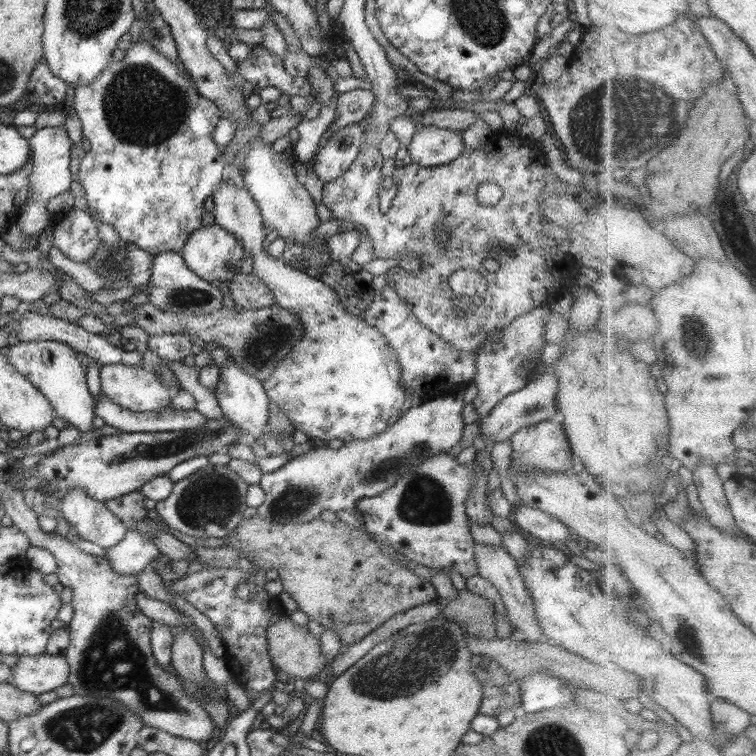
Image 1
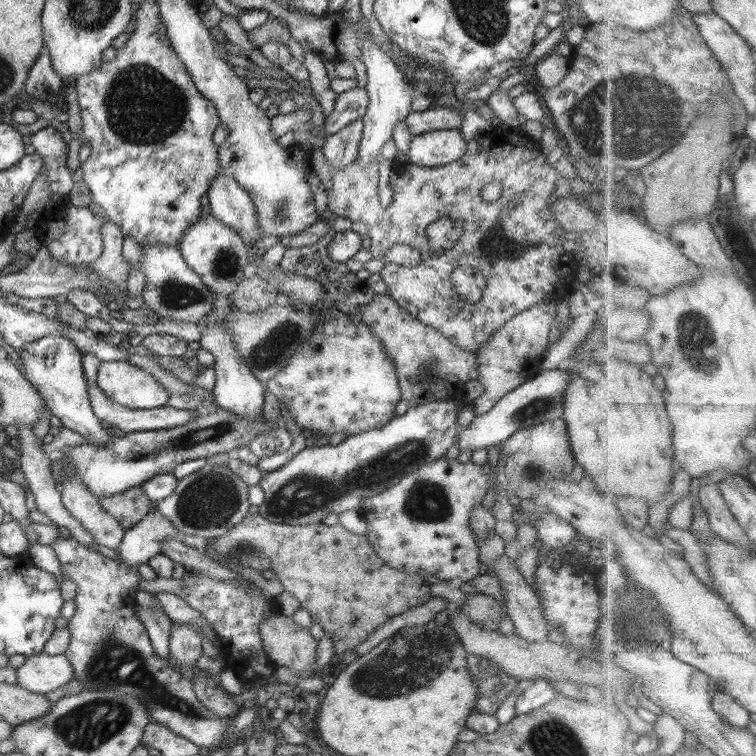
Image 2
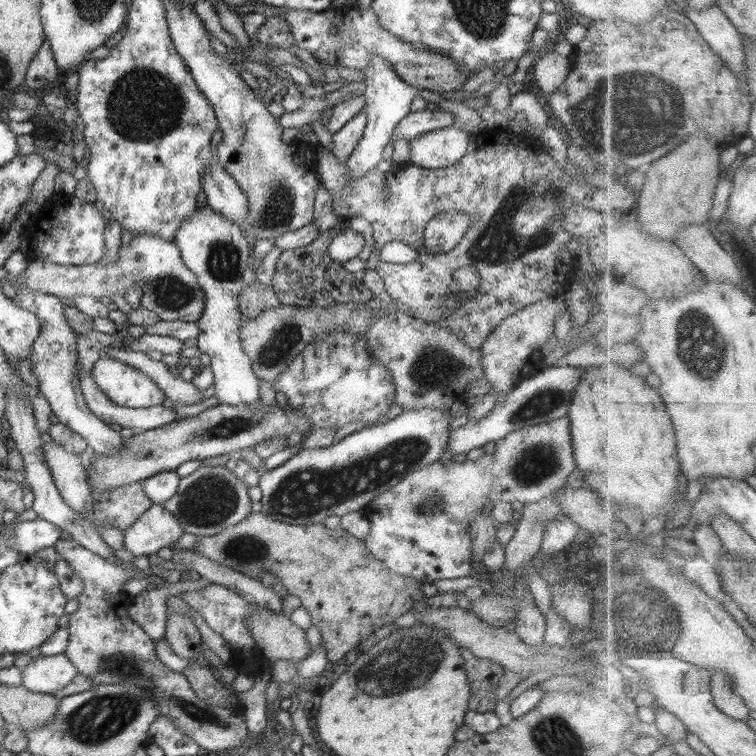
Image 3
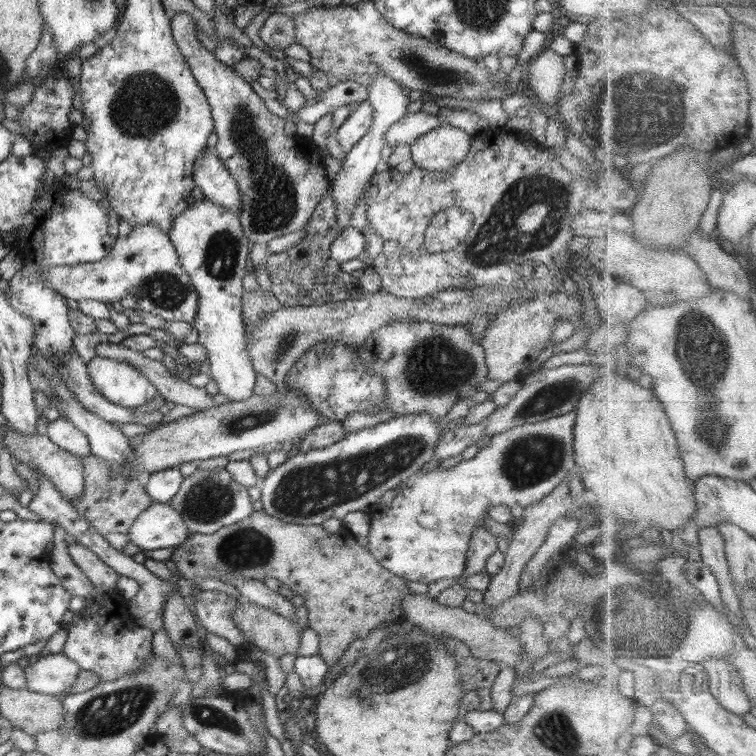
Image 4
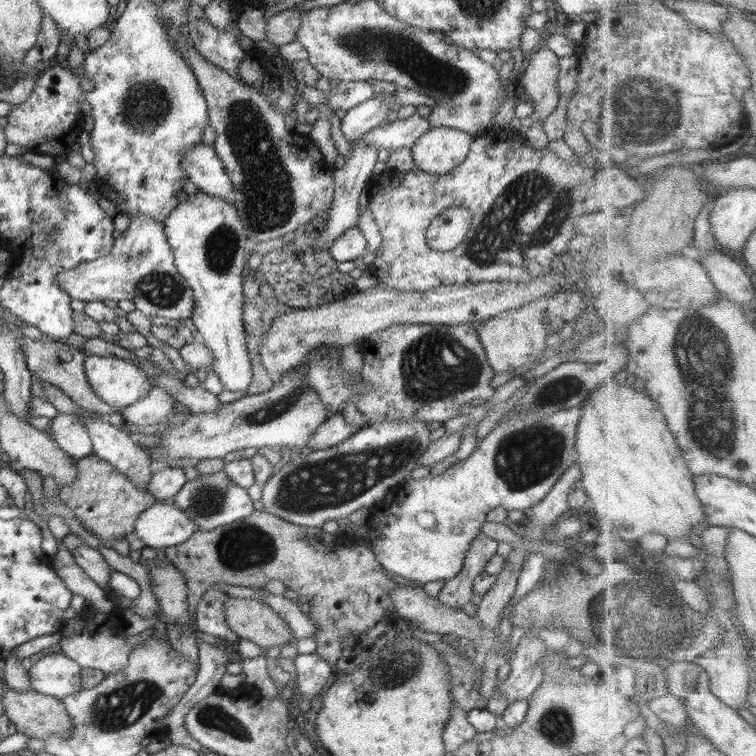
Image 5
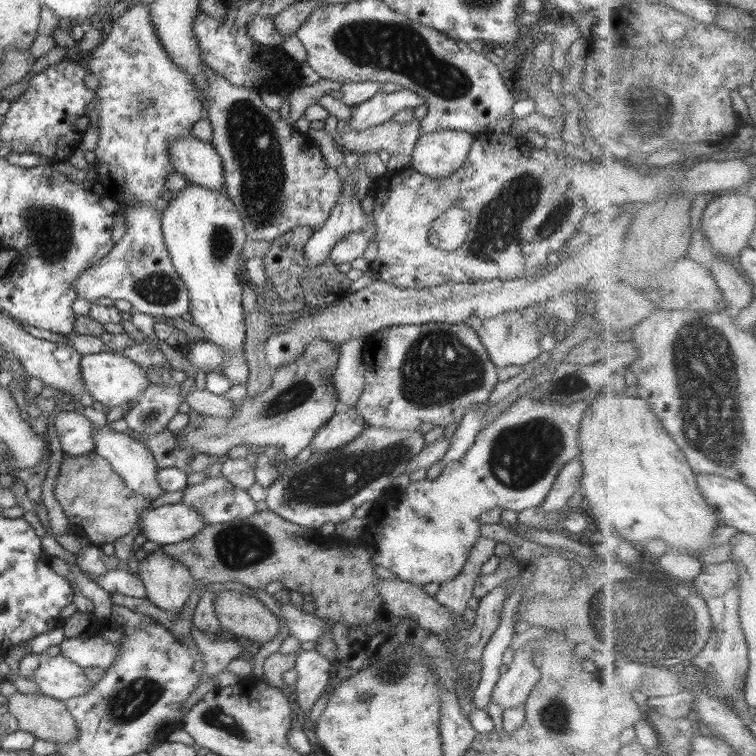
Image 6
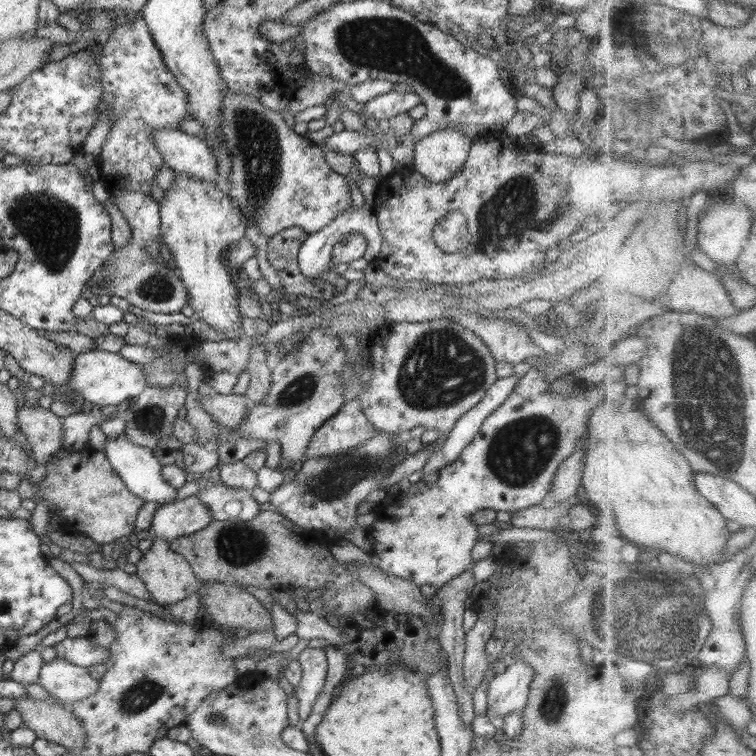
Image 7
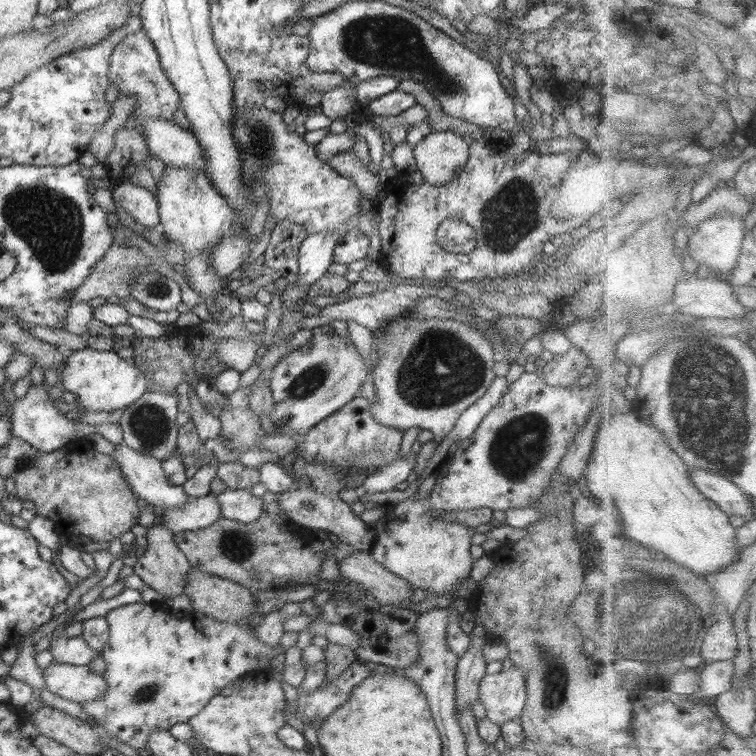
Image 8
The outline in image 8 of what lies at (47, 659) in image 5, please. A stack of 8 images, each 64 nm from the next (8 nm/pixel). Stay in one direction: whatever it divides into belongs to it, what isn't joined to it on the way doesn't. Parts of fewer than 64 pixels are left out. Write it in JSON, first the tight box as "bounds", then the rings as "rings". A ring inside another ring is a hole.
{"bounds":[44,662,107,703],"rings":[[[53,662],[44,670],[45,688],[70,700],[86,703],[102,698],[107,689],[103,674],[92,672],[88,665],[74,666],[63,662]]]}

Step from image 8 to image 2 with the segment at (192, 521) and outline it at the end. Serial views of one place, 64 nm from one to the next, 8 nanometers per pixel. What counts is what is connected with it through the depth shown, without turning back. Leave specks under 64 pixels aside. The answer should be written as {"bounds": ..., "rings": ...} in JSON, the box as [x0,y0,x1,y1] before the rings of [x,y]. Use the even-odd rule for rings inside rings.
{"bounds":[116,509,180,569],"rings":[[[158,509],[152,510],[132,528],[125,529],[121,545],[116,548],[122,557],[122,560],[118,560],[118,562],[122,566],[134,566],[134,568],[138,569],[142,563],[148,563],[149,558],[161,553],[163,540],[180,536],[179,530],[166,515],[163,515]]]}

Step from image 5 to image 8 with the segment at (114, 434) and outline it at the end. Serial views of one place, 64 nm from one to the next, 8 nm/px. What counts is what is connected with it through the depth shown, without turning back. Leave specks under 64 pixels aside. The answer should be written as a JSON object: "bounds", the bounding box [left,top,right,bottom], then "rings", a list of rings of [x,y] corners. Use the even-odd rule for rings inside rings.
{"bounds":[111,443,189,510],"rings":[[[124,443],[116,444],[118,449],[111,455],[119,464],[132,490],[146,503],[166,510],[183,506],[189,495],[182,486],[172,484],[166,478],[160,460],[146,456]]]}

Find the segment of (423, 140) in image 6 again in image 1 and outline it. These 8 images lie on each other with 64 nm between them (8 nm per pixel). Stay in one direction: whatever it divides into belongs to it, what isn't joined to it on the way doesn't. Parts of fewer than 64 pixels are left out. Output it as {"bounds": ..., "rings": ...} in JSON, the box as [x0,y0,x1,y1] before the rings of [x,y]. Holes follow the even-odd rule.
{"bounds":[407,126,464,167],"rings":[[[434,126],[417,131],[407,147],[412,163],[422,167],[449,164],[459,158],[464,149],[460,132]]]}

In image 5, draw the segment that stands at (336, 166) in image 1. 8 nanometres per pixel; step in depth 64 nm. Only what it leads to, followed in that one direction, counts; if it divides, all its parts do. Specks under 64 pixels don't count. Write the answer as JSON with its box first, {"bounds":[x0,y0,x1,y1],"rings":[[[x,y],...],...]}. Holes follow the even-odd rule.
{"bounds":[341,98,395,144],"rings":[[[370,98],[367,102],[347,111],[346,116],[341,120],[341,130],[346,141],[352,144],[370,130],[380,127],[380,123],[395,120],[392,111],[388,111],[384,106],[382,98]]]}

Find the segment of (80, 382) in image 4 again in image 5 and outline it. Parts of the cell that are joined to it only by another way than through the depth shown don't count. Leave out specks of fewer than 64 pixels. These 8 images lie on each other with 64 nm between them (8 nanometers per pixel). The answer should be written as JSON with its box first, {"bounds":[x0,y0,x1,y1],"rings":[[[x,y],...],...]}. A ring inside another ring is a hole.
{"bounds":[21,337,117,419],"rings":[[[29,337],[21,338],[21,349],[27,361],[26,366],[28,366],[33,378],[36,377],[40,382],[44,381],[52,384],[52,386],[56,386],[58,390],[62,390],[64,394],[68,394],[81,409],[98,412],[107,419],[117,409],[102,402],[95,395],[90,383],[88,383],[83,365],[86,354],[76,347],[68,347],[68,351],[72,353],[72,359],[66,362],[58,358],[58,352],[64,348],[60,342],[57,343],[56,341],[33,340]]]}

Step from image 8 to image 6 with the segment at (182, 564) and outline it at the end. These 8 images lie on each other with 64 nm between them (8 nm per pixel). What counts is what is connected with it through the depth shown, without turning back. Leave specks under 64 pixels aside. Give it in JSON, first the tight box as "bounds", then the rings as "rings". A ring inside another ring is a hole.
{"bounds":[138,547,196,617],"rings":[[[162,547],[148,553],[139,562],[138,574],[146,589],[147,599],[156,607],[170,612],[171,616],[178,617],[196,589],[196,580],[182,562],[165,553]]]}

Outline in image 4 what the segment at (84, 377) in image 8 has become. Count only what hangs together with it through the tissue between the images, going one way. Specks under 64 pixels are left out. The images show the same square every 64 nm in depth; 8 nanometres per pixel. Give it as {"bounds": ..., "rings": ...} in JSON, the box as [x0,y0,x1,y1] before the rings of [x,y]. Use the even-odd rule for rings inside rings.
{"bounds":[87,355,160,409],"rings":[[[96,355],[87,366],[96,390],[116,406],[133,409],[160,395],[144,374],[125,362]]]}

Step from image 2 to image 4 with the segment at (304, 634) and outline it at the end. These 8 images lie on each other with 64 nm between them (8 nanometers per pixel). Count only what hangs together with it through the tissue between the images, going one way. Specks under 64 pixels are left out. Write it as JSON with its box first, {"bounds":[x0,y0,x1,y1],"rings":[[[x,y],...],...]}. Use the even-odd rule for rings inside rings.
{"bounds":[234,603,302,655],"rings":[[[240,603],[234,612],[234,622],[244,639],[262,652],[278,655],[297,655],[302,633],[295,621],[275,614],[258,604]]]}

